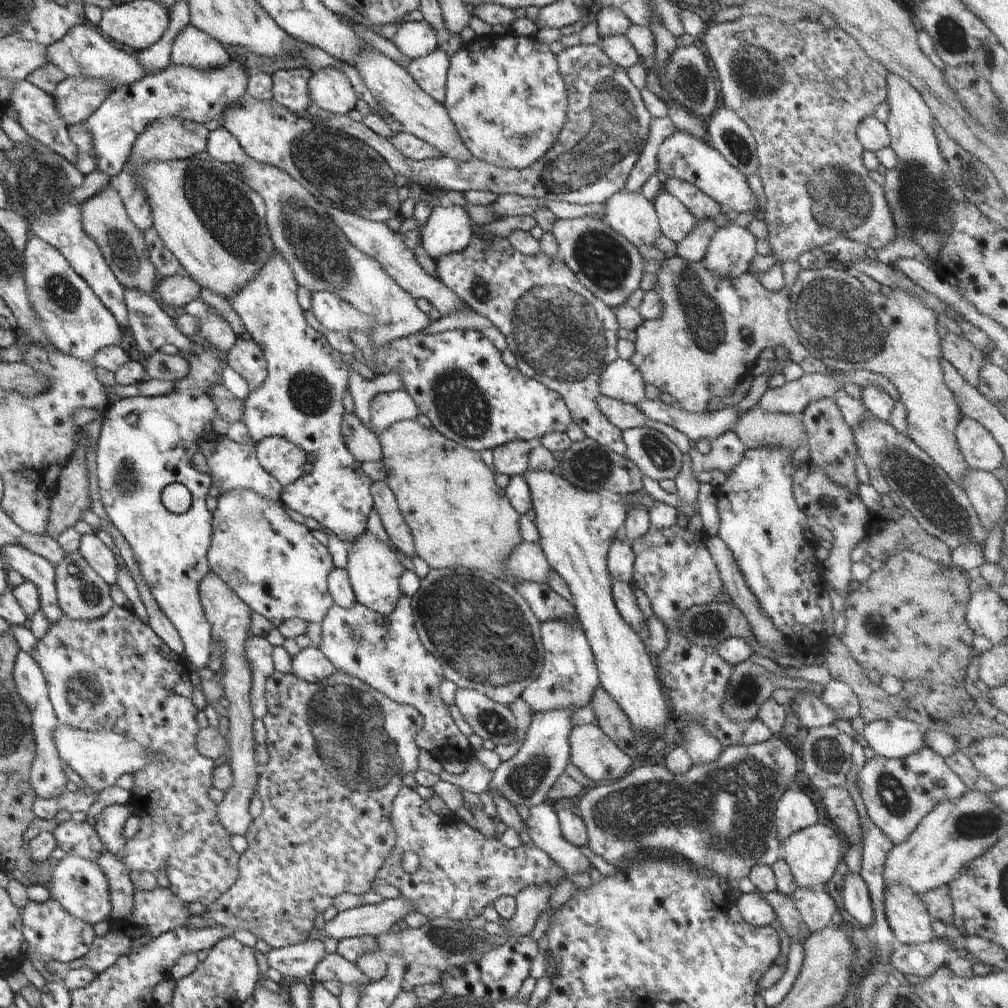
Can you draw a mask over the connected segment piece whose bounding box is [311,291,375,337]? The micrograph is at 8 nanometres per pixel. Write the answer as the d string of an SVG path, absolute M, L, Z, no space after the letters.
M313 292L311 310L326 329L347 337L352 331L365 334L366 329L375 327L375 321L371 317L360 314L359 310L342 300L336 292Z

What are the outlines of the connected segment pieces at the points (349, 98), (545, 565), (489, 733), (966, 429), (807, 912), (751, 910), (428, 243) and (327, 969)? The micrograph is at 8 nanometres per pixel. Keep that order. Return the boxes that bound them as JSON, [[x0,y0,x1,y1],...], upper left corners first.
[[307,67,358,115],[505,540,552,583],[455,689,516,744],[955,419,1003,472],[790,885,836,932],[736,893,777,927],[418,205,473,260],[312,953,370,986]]

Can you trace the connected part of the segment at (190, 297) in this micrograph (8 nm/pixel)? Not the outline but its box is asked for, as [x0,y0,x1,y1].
[154,273,201,309]

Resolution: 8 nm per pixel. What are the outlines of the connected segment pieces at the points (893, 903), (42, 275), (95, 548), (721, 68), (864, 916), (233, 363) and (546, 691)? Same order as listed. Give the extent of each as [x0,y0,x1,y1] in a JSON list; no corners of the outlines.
[[883,883,936,945],[22,236,123,363],[77,535,117,585],[698,15,897,262],[843,872,873,930],[227,337,267,392],[522,620,601,713]]

